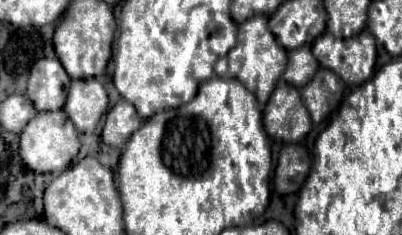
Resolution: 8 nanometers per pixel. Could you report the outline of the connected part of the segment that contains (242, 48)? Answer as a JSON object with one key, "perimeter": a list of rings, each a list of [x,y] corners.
{"perimeter":[[[257,16],[257,18],[249,18],[249,22],[237,24],[237,41],[233,50],[224,58],[220,58],[214,67],[217,75],[227,78],[237,78],[239,82],[245,84],[245,88],[249,92],[253,92],[257,96],[259,106],[265,106],[265,102],[269,100],[271,92],[275,90],[275,84],[279,80],[279,76],[285,70],[285,62],[287,62],[287,52],[283,46],[279,46],[279,42],[273,38],[269,26],[267,26],[267,16]]]}

